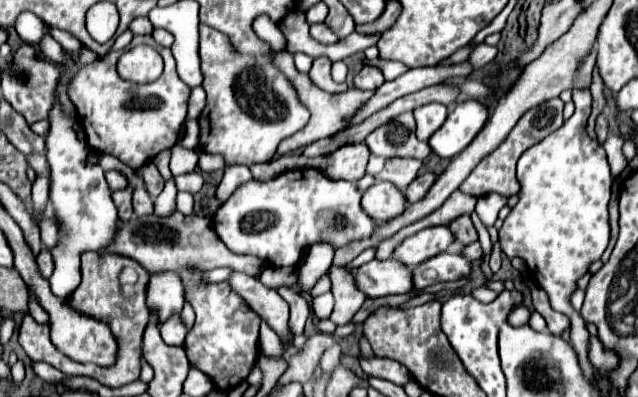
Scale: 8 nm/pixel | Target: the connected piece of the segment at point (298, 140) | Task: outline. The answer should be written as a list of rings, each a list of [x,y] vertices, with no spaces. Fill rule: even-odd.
[[[285,51],[277,52],[273,58],[273,62],[275,62],[275,66],[292,82],[295,90],[297,90],[300,101],[303,102],[303,106],[305,106],[305,108],[309,110],[309,114],[311,114],[307,126],[303,126],[299,132],[295,132],[293,136],[289,136],[287,140],[283,140],[283,142],[279,144],[279,148],[275,150],[277,156],[283,156],[283,154],[287,154],[287,152],[295,152],[295,150],[299,150],[299,148],[303,148],[303,146],[309,146],[309,144],[313,144],[313,142],[317,142],[317,140],[321,140],[321,138],[329,138],[329,136],[337,134],[339,130],[343,130],[343,128],[351,122],[351,118],[357,114],[357,110],[375,94],[373,90],[347,90],[347,92],[343,92],[343,94],[335,94],[335,96],[333,96],[333,94],[327,94],[327,92],[323,92],[321,88],[317,88],[317,86],[311,82],[308,74],[297,74],[293,56],[290,53]]]

